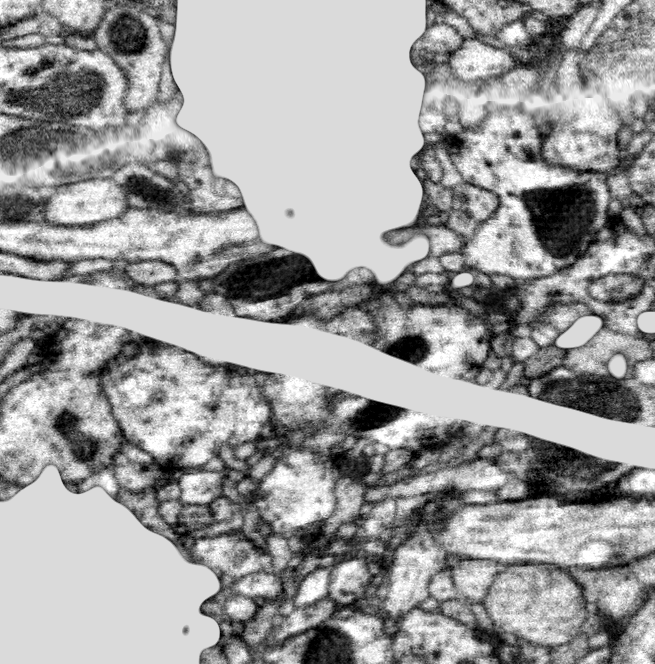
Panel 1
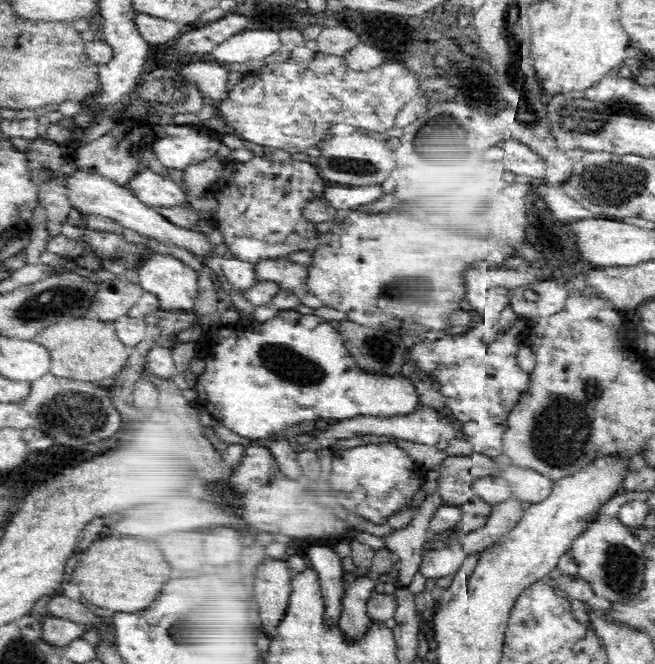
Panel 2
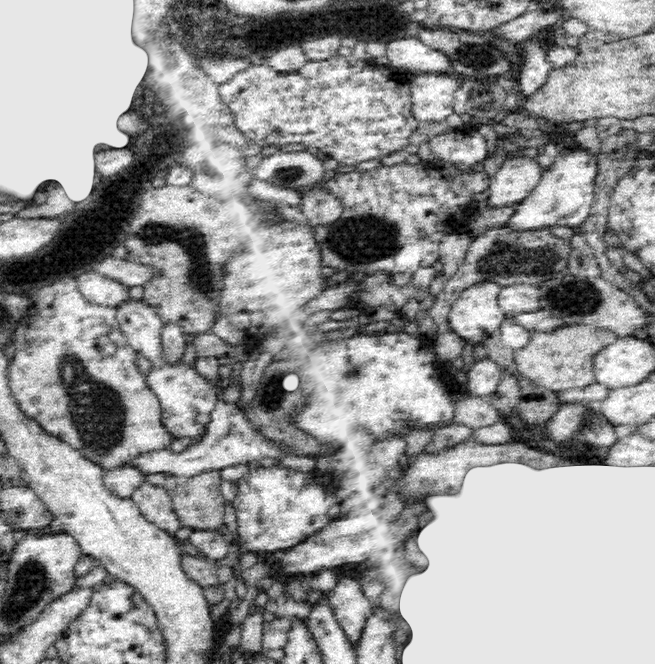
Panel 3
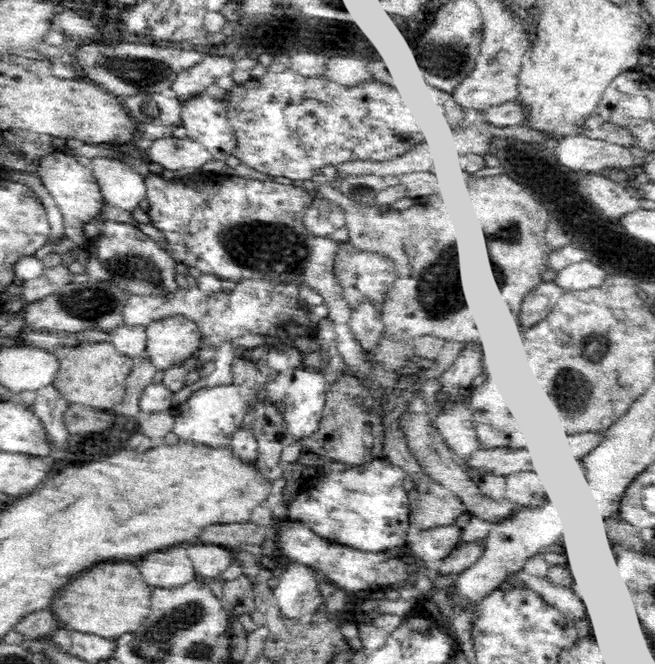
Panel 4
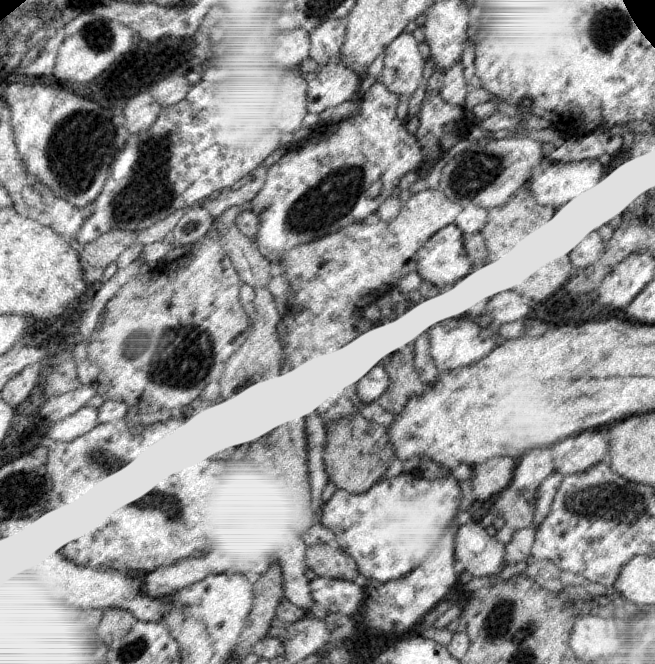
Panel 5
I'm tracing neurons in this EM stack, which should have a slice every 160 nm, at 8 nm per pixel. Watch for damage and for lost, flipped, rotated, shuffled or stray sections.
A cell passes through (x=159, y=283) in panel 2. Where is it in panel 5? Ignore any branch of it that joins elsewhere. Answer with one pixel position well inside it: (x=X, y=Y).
(x=443, y=260)

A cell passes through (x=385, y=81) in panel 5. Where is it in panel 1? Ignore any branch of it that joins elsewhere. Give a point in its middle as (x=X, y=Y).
(x=479, y=203)

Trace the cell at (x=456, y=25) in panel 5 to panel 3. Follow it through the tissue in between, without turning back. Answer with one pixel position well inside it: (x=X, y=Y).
(x=564, y=197)

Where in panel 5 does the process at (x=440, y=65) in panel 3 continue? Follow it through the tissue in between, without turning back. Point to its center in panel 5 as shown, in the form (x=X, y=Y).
(x=290, y=47)

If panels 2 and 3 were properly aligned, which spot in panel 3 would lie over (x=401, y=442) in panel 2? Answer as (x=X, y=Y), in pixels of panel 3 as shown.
(x=257, y=466)

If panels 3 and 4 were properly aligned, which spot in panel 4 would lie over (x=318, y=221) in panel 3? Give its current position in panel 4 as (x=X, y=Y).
(x=321, y=234)

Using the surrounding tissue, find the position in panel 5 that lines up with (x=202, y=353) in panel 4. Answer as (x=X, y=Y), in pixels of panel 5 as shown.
(x=424, y=273)

